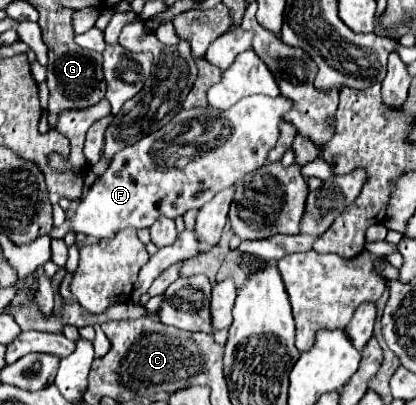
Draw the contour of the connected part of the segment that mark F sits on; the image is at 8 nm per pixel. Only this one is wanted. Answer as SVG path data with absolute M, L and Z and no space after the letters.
M268 95L244 97L226 111L214 107L182 109L168 125L116 153L108 169L82 197L76 213L46 235L64 239L72 231L108 239L126 227L150 227L160 215L176 219L188 209L200 209L220 189L232 187L246 173L266 163L268 151L278 141L282 115L288 109L290 101L286 97Z

